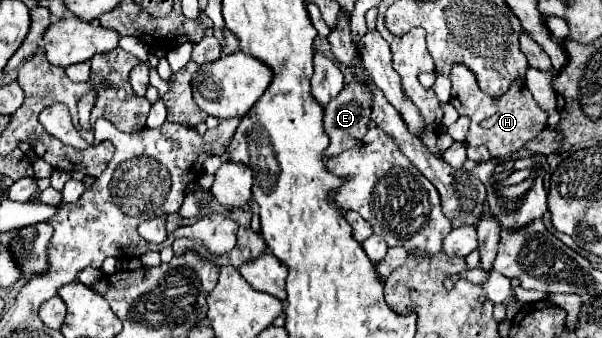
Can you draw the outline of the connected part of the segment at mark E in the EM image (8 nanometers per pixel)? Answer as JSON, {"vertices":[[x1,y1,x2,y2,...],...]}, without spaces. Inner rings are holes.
{"vertices":[[356,76,334,100,328,102,328,106,324,108,324,132,330,138,328,150,324,152,326,158,352,148,364,138,364,134,368,132,366,124,370,122,370,104,372,104,372,98,368,96,368,92,364,92,364,88,360,88,360,84,356,84]]}

